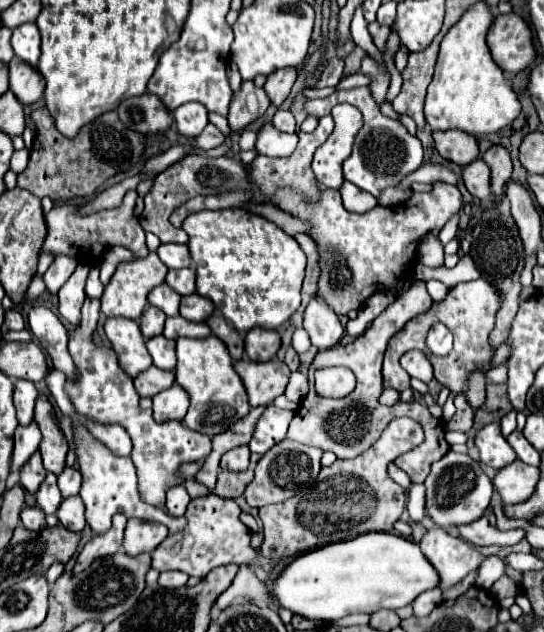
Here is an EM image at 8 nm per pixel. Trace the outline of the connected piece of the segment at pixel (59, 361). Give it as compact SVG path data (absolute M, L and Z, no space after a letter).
M35 306L29 312L29 328L41 342L41 348L51 356L53 366L65 374L69 382L77 382L79 374L75 362L69 354L69 330L63 326L57 314L45 306Z

